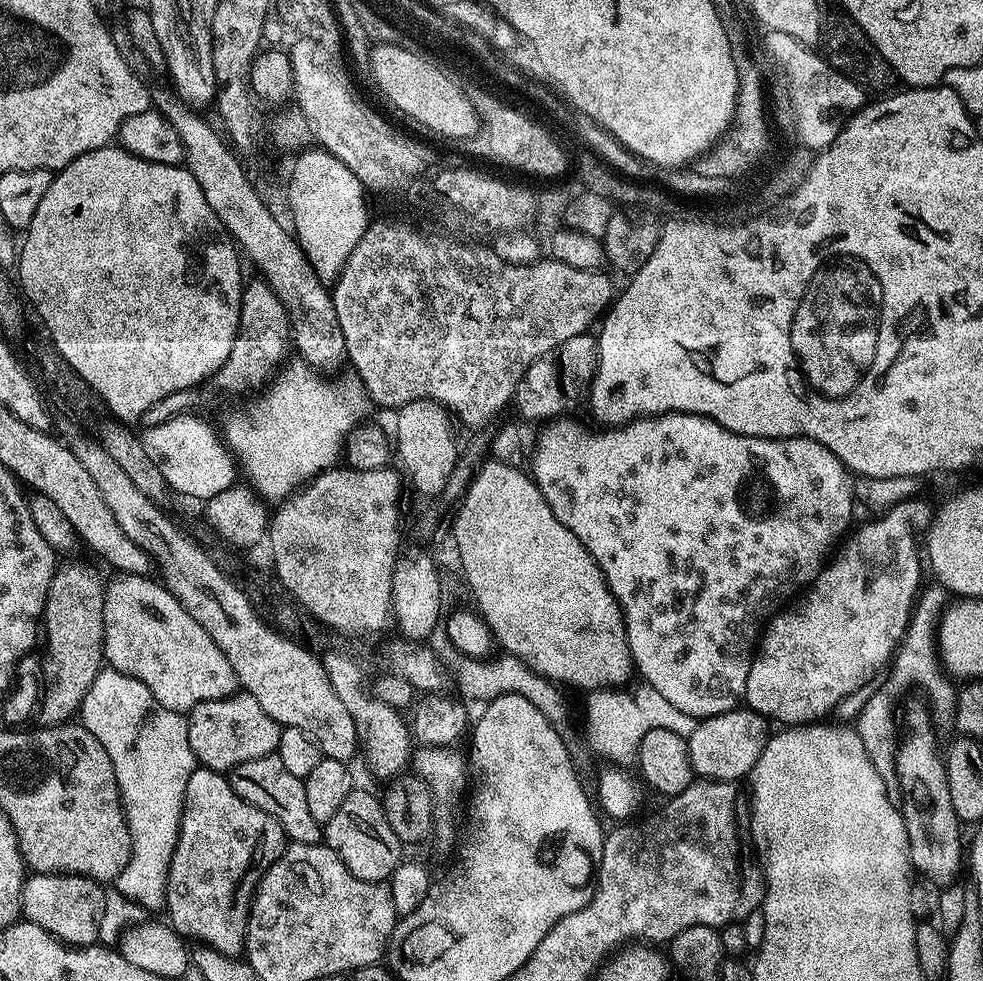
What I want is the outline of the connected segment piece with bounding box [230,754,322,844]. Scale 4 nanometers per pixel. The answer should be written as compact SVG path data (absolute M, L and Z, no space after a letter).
M265 754L262 758L241 760L237 768L231 769L232 788L246 802L258 806L258 810L268 812L284 828L284 835L297 844L318 844L322 840L322 826L310 814L306 802L306 790L301 777L290 774L282 766L279 756Z

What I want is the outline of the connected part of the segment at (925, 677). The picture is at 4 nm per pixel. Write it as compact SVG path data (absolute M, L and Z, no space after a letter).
M939 582L933 583L933 585L933 588L925 587L919 593L912 609L912 618L904 632L904 639L900 641L900 647L896 649L894 657L896 669L893 670L892 676L900 684L906 683L907 680L917 680L918 683L925 684L932 691L932 700L936 703L941 718L951 721L956 707L957 689L952 688L951 682L953 683L953 681L946 675L946 669L942 663L942 652L938 647L938 629L941 627L946 609L949 607L950 593Z

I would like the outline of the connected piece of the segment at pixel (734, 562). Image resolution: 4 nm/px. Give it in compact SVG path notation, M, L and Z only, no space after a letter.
M667 412L665 416L641 418L621 427L619 430L596 430L600 432L594 434L582 432L574 421L568 419L572 418L560 418L555 422L549 423L547 427L545 427L548 429L541 434L540 441L538 441L537 444L535 441L534 451L530 456L530 464L532 460L530 475L532 479L536 481L538 490L542 490L544 501L550 506L550 510L554 510L554 518L558 518L558 522L562 522L562 526L566 526L576 535L578 542L582 542L582 546L586 546L586 550L592 555L596 565L604 572L608 588L612 591L614 598L620 603L620 608L624 612L624 625L626 626L628 645L630 646L630 654L632 655L635 671L637 673L641 672L641 674L644 675L641 676L643 683L648 684L654 690L658 690L658 694L662 694L662 698L667 698L675 708L684 711L685 714L703 718L705 716L717 716L723 712L728 712L731 708L737 707L737 705L744 700L744 695L746 694L746 678L750 674L752 657L758 647L758 641L762 635L762 629L765 627L766 621L773 614L781 611L782 605L785 602L791 601L801 589L811 584L812 581L816 579L821 568L824 567L826 561L829 559L830 553L841 543L842 537L849 531L848 523L852 520L852 504L854 505L853 477L850 475L848 469L844 467L844 463L842 463L833 452L826 450L826 446L822 446L818 442L814 442L805 436L795 436L789 440L771 440L770 438L743 436L742 434L734 434L730 430L718 426L718 422L708 420L704 416L695 416L689 412Z

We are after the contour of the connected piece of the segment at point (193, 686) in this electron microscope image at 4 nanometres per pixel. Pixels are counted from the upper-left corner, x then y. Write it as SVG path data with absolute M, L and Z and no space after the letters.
M120 574L115 578L117 580L112 585L109 583L104 593L104 659L111 667L118 669L122 674L138 678L138 682L146 685L150 694L154 694L154 698L158 698L158 702L162 702L162 706L166 706L166 710L174 710L181 714L191 712L194 706L198 706L202 702L221 700L237 691L236 675L230 662L226 662L226 654L222 654L222 650L218 650L214 638L210 638L210 634L206 634L206 630L202 630L202 626L198 626L198 622L194 622L194 618L190 618L190 614L186 614L182 602L178 602L178 598L174 598L174 594L167 586L159 579L152 580L153 578L148 576Z

